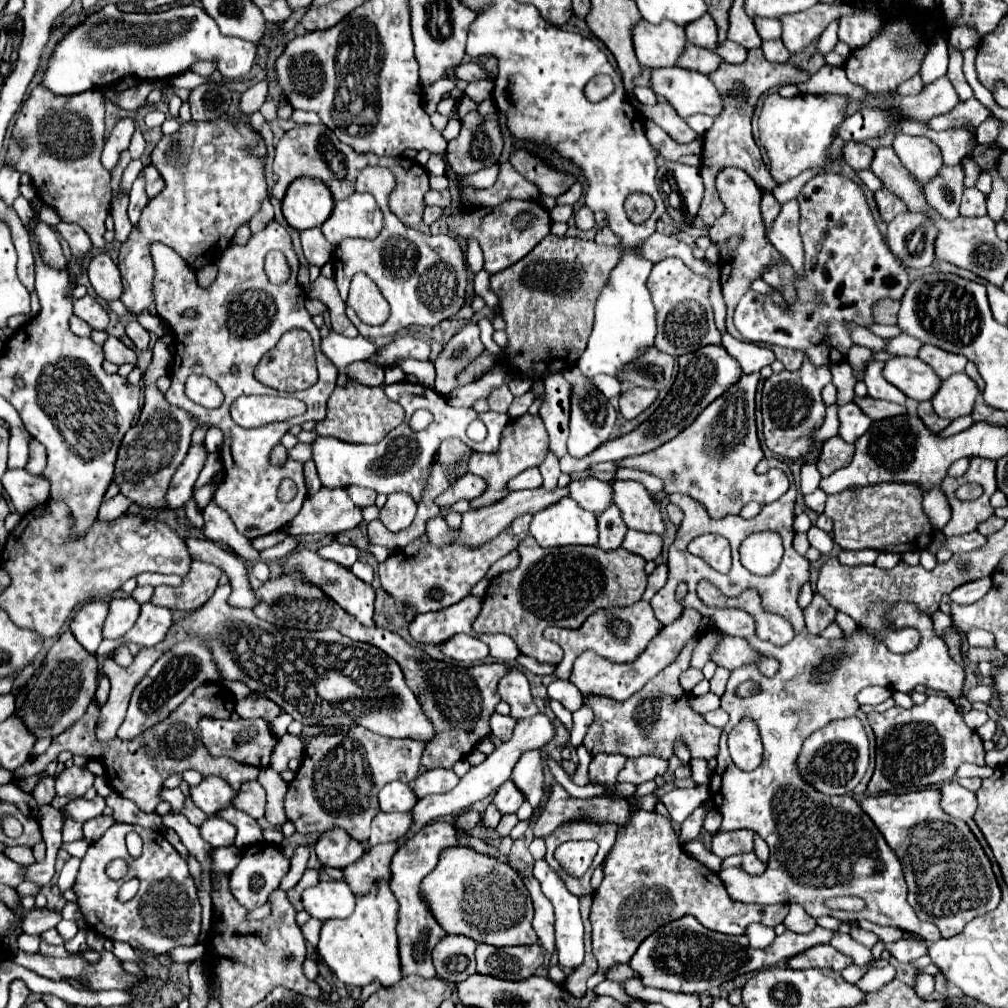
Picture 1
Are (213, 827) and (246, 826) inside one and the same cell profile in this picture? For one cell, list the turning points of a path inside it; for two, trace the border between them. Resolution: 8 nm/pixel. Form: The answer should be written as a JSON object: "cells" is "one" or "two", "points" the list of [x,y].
{"cells":"two","points":[[216,816],[220,817],[221,819],[224,819],[225,821],[228,821],[229,823],[232,823],[236,827],[235,844]]}

